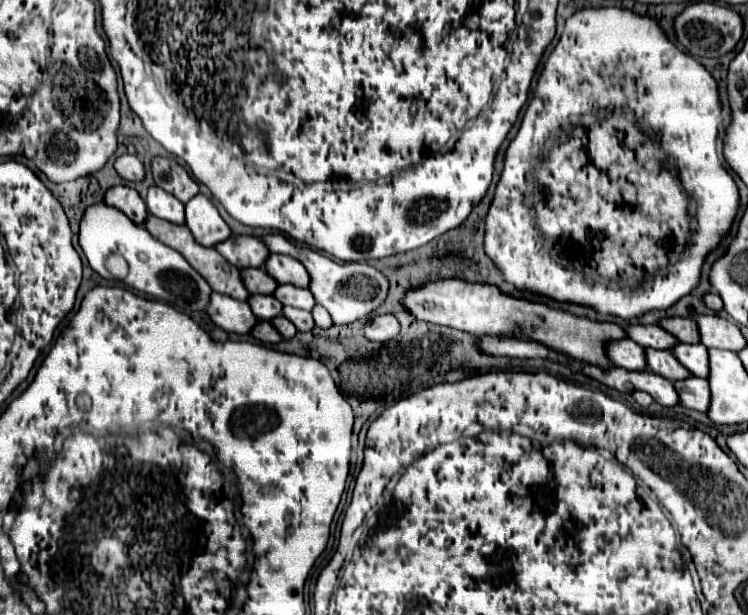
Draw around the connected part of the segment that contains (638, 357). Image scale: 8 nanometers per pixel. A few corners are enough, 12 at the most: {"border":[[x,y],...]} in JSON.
{"border":[[612,341],[606,351],[616,367],[648,369],[644,347]]}

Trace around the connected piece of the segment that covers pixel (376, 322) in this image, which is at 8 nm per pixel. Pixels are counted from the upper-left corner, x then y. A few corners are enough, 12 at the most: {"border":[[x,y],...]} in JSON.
{"border":[[378,315],[366,325],[370,341],[390,341],[400,333],[394,315]]}

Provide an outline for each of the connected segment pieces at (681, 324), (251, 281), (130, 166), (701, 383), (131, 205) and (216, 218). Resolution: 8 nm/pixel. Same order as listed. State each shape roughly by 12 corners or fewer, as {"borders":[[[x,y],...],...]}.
{"borders":[[[664,319],[662,327],[680,343],[700,343],[694,319]],[[242,269],[246,289],[272,295],[276,279],[262,269]],[[136,155],[118,157],[114,167],[126,181],[144,179],[144,165]],[[690,377],[674,383],[680,403],[708,413],[708,381]],[[130,187],[106,191],[106,205],[144,225],[148,211]],[[202,193],[186,203],[196,243],[216,247],[232,235]]]}

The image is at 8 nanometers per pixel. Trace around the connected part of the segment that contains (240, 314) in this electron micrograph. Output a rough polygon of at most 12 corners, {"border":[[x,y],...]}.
{"border":[[212,293],[208,315],[224,331],[250,333],[246,301]]}

